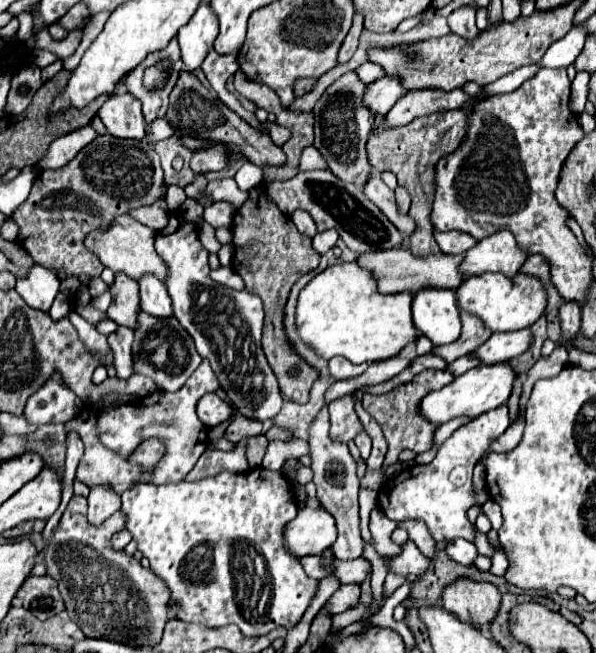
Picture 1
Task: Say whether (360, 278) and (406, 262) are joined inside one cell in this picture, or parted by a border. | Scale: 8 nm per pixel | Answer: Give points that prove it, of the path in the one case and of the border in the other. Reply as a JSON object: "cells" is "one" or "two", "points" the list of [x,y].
{"cells":"two","points":[[355,261],[361,268],[365,268],[365,270],[368,270],[373,275],[373,278],[376,280],[377,290],[381,294],[414,293]]}

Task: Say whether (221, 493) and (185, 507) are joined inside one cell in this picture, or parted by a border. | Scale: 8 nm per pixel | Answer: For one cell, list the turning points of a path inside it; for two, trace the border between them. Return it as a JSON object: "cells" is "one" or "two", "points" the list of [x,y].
{"cells":"one","points":[[220,491],[216,496]]}

